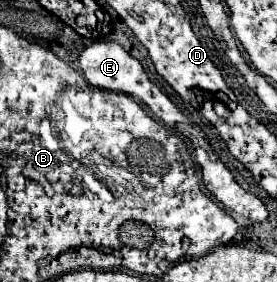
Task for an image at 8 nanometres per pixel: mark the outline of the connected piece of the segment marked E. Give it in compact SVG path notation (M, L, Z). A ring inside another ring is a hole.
M97 39L89 45L83 47L83 51L79 53L79 65L81 65L81 71L87 79L89 85L93 87L99 87L99 89L109 89L109 91L119 91L119 93L125 93L129 97L135 97L139 99L141 103L145 103L151 113L161 119L167 127L171 129L177 129L177 123L183 123L187 117L171 103L171 99L159 89L155 87L147 73L143 71L141 63L137 59L133 59L119 43L111 43L111 41L105 41L105 39ZM181 119L181 121L179 121Z

